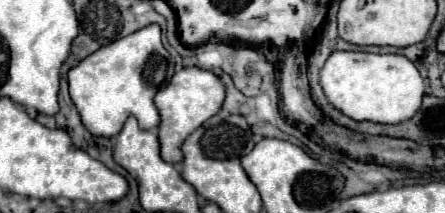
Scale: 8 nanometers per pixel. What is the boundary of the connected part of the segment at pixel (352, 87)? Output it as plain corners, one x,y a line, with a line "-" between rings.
336,50
326,60
320,80
330,104
356,122
368,120
378,124
400,124
418,112
426,92
418,68
402,54

